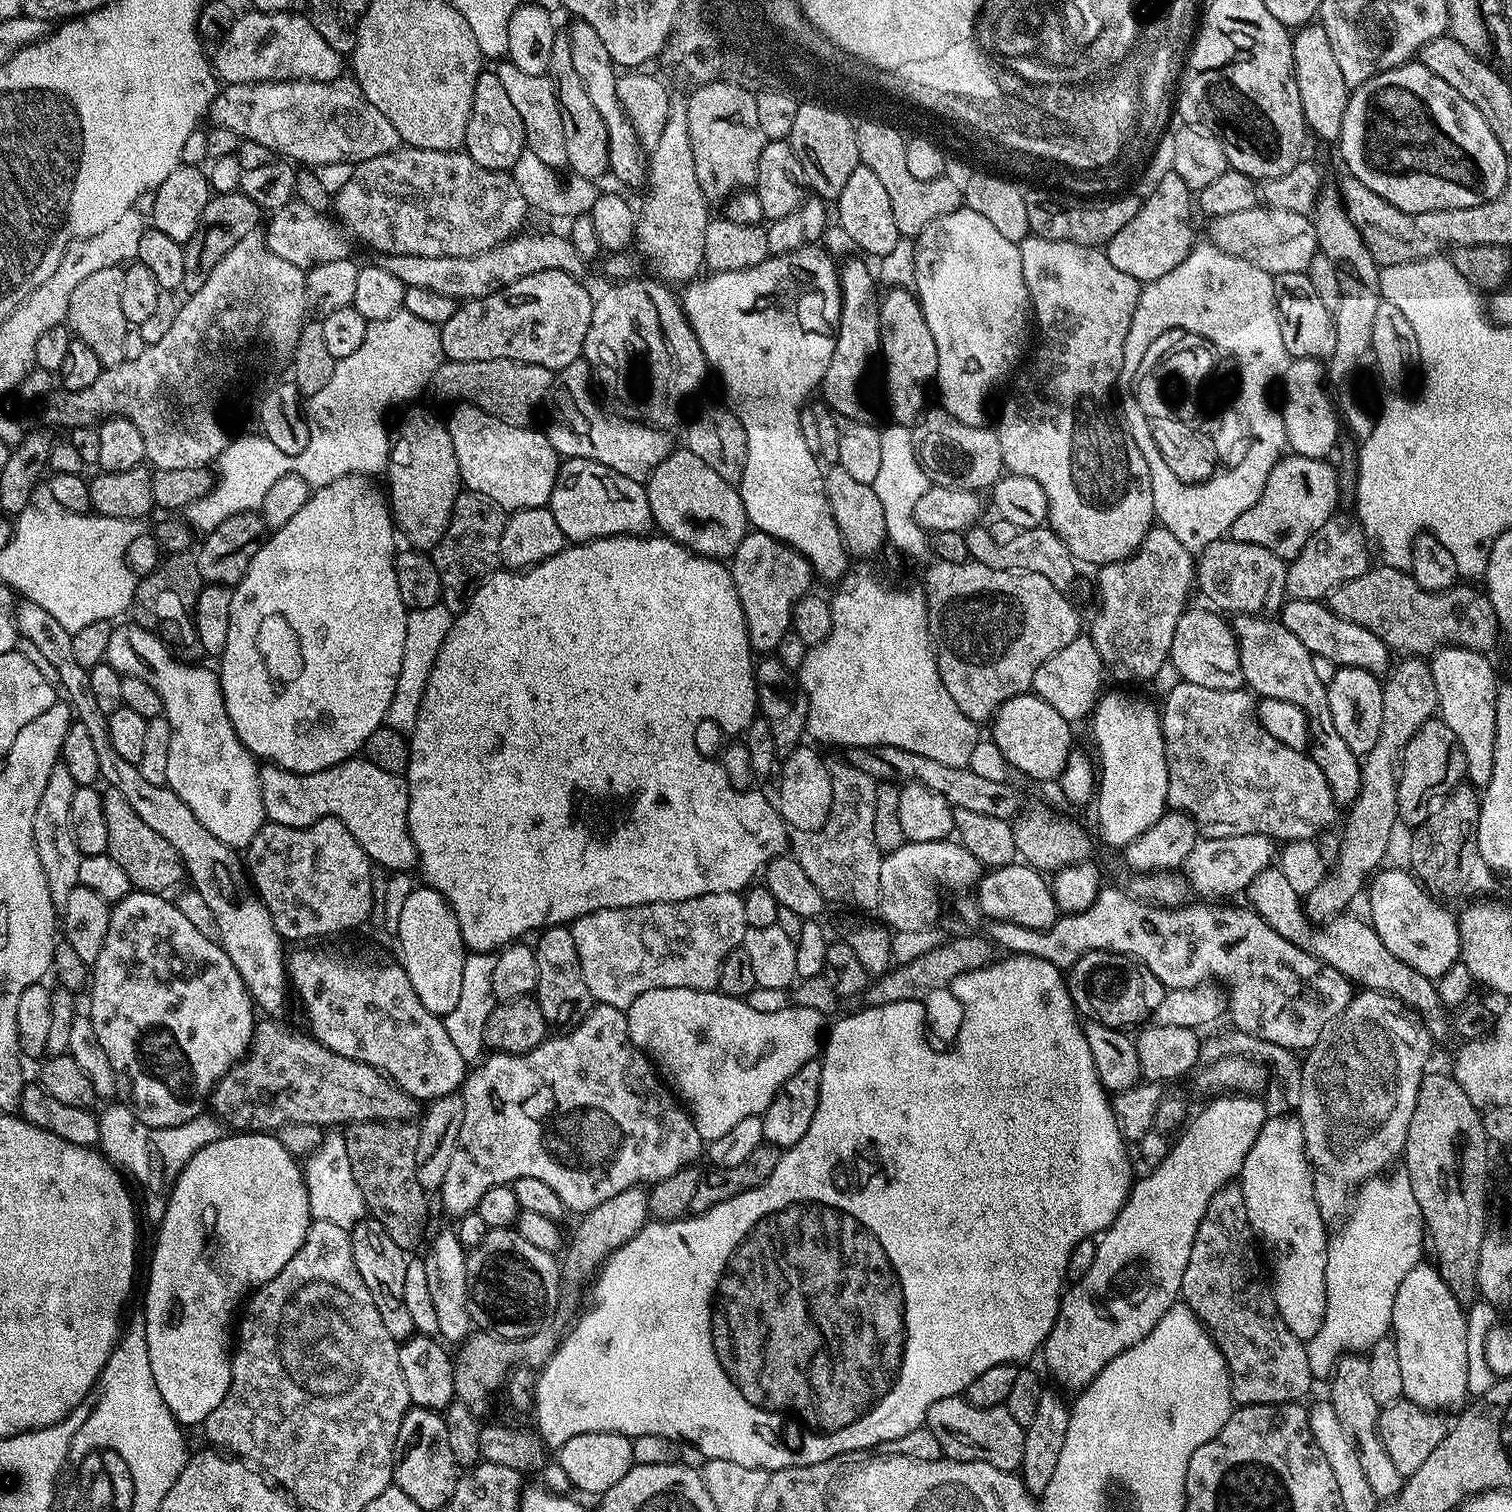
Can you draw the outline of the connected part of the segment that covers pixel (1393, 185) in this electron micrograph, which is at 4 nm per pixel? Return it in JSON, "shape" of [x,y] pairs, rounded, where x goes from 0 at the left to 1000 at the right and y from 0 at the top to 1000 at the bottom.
{"shape":[[[938,41],[925,42],[924,45],[917,46],[901,54],[897,58],[894,59],[890,75],[888,75],[888,89],[885,97],[886,97],[886,103],[889,105],[890,110],[892,110],[890,111],[891,116],[895,116],[904,125],[915,131],[919,136],[930,140],[954,140],[962,137],[978,136],[983,132],[988,132],[999,118],[999,114],[997,114],[999,104],[993,99],[991,91],[988,91],[985,83],[983,83],[983,78],[980,78],[980,75],[978,75],[978,73],[975,73],[975,70],[972,70],[972,67],[970,67],[970,65],[967,65],[967,62],[962,60],[962,57],[959,57],[959,54],[954,54],[951,49],[946,49],[946,46],[943,46],[943,44],[940,44]]]}

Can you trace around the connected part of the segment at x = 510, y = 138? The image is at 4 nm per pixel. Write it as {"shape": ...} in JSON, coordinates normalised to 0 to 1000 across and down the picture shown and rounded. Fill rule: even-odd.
{"shape":[[[327,46],[318,47],[313,57],[313,67],[311,73],[311,81],[308,81],[308,91],[306,100],[310,101],[316,110],[327,114],[336,114],[348,100],[347,84],[343,72],[337,68],[337,64],[332,58],[332,54]]]}

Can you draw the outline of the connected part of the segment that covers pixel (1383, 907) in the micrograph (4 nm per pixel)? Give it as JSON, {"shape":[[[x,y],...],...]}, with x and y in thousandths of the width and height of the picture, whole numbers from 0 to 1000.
{"shape":[[[917,574],[911,576],[903,587],[905,603],[907,605],[906,610],[911,616],[911,620],[914,620],[914,626],[917,626],[917,628],[919,628],[922,634],[930,636],[930,639],[935,639],[938,644],[948,647],[956,644],[956,642],[959,642],[959,639],[964,638],[966,634],[966,612],[964,606],[960,606],[952,599],[954,597],[946,592],[933,576],[928,577],[926,574]]]}

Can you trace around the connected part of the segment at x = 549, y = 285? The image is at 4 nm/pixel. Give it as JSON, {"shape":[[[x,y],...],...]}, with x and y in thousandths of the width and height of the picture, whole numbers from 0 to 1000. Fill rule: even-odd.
{"shape":[[[361,179],[351,181],[315,198],[308,198],[294,214],[290,215],[292,231],[296,238],[313,239],[337,237],[370,245],[384,237],[393,196],[376,180]]]}

